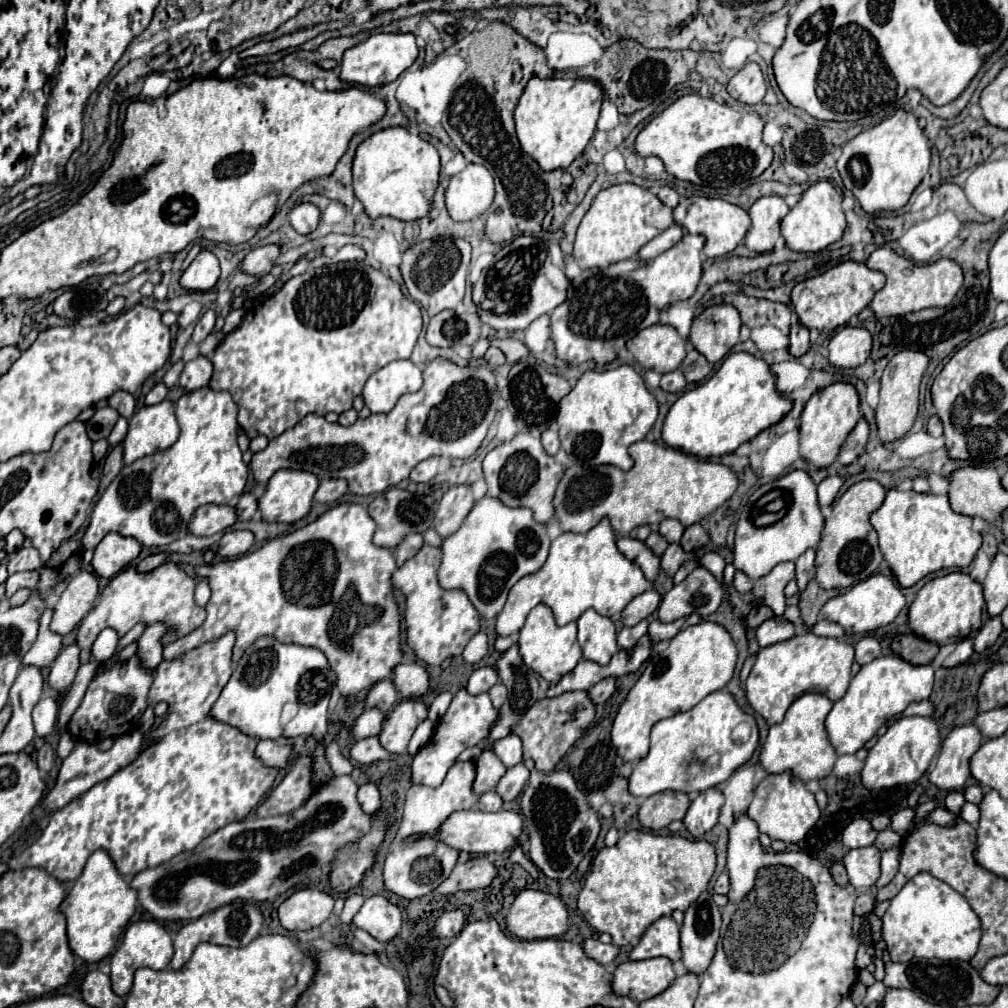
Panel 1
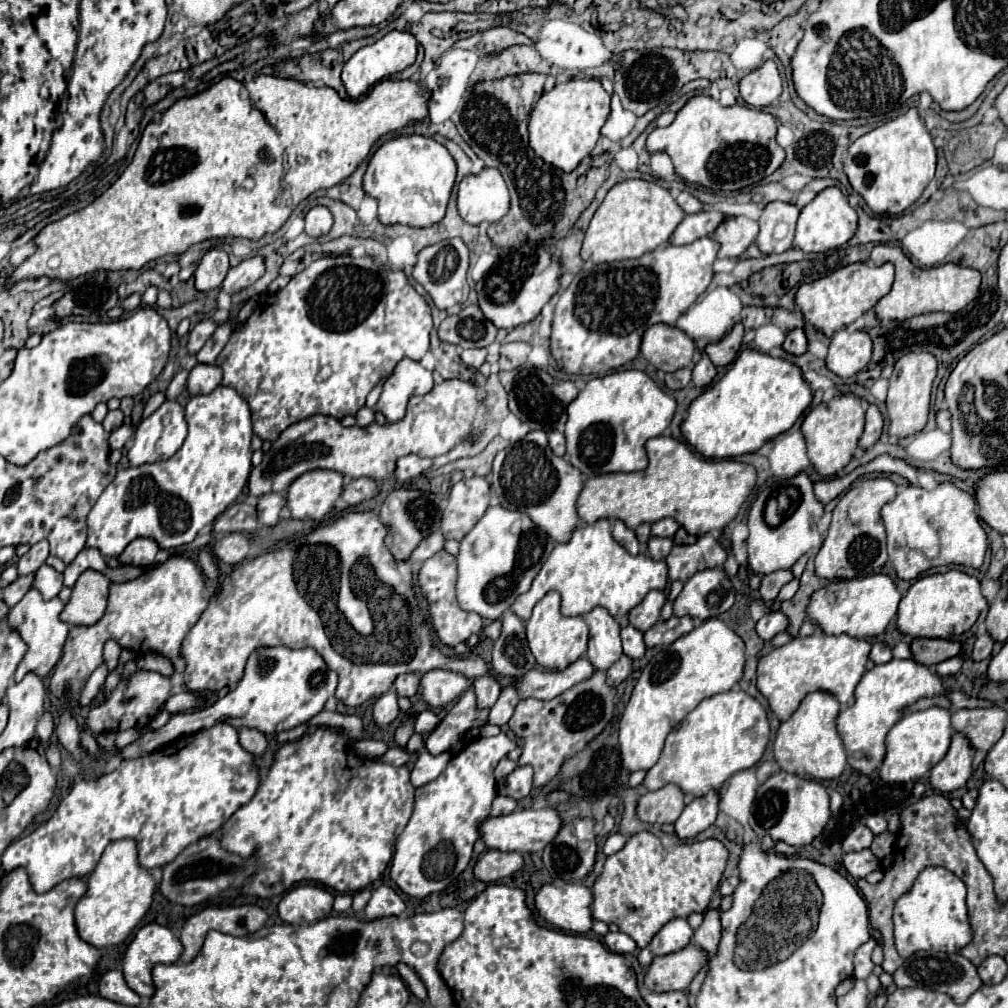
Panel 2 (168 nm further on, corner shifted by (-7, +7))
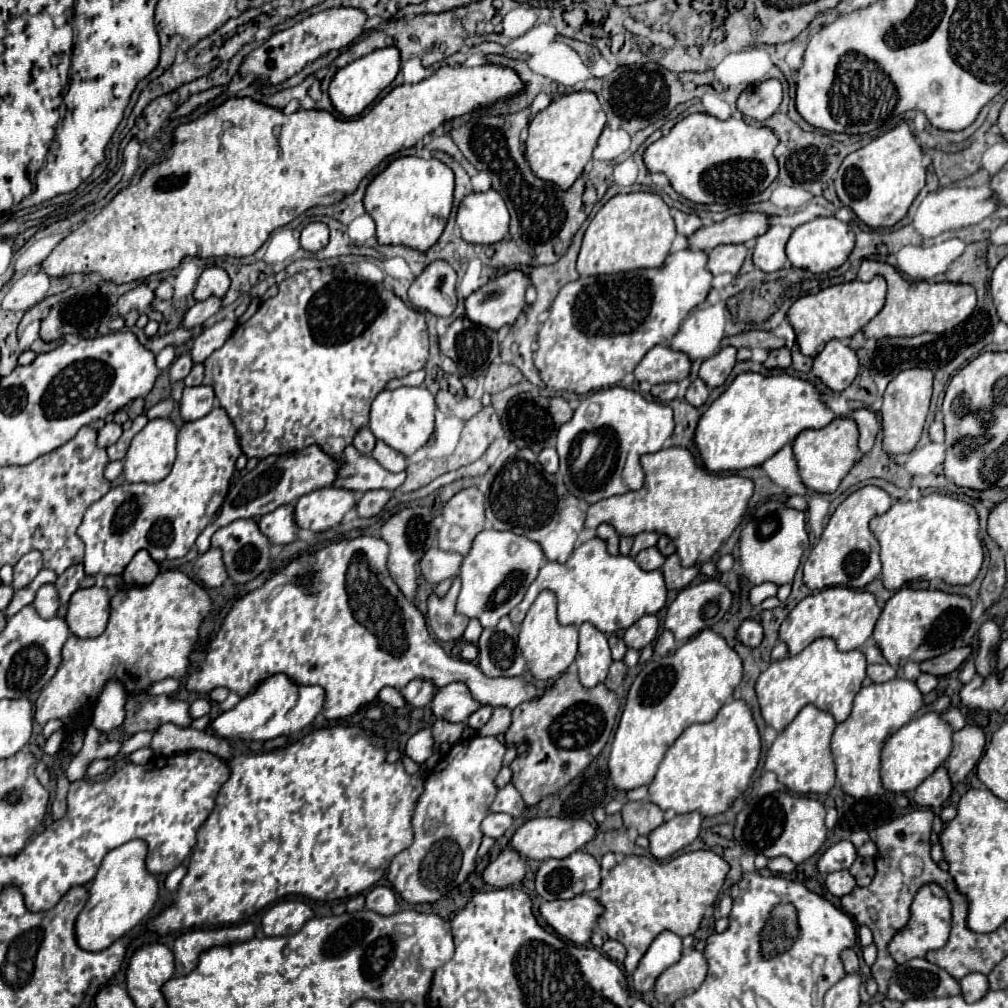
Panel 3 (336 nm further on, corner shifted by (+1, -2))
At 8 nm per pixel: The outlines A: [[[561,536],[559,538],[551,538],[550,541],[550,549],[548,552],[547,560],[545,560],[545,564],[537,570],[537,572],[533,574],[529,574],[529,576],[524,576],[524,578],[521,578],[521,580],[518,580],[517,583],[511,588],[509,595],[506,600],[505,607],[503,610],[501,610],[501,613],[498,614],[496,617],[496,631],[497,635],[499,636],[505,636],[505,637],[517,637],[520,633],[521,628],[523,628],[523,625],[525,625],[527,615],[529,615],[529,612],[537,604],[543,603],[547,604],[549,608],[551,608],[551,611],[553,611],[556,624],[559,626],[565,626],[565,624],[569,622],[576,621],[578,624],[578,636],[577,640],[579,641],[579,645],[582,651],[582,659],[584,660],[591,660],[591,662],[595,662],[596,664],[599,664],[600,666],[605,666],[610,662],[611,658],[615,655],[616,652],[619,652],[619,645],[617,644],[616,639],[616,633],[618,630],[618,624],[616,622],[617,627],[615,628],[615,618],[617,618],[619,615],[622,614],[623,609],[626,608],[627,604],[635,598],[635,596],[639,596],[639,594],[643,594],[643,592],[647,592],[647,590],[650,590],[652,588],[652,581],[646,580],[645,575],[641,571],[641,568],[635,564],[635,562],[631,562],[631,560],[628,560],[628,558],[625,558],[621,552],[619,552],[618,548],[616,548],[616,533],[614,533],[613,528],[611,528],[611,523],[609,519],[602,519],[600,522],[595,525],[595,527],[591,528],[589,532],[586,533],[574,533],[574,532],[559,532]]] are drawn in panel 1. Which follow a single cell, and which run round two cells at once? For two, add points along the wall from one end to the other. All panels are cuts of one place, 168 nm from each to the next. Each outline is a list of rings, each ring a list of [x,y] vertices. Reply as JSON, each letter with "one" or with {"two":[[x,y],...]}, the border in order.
{"A":{"two":[[614,618],[602,615],[595,609],[590,608],[576,621]]}}

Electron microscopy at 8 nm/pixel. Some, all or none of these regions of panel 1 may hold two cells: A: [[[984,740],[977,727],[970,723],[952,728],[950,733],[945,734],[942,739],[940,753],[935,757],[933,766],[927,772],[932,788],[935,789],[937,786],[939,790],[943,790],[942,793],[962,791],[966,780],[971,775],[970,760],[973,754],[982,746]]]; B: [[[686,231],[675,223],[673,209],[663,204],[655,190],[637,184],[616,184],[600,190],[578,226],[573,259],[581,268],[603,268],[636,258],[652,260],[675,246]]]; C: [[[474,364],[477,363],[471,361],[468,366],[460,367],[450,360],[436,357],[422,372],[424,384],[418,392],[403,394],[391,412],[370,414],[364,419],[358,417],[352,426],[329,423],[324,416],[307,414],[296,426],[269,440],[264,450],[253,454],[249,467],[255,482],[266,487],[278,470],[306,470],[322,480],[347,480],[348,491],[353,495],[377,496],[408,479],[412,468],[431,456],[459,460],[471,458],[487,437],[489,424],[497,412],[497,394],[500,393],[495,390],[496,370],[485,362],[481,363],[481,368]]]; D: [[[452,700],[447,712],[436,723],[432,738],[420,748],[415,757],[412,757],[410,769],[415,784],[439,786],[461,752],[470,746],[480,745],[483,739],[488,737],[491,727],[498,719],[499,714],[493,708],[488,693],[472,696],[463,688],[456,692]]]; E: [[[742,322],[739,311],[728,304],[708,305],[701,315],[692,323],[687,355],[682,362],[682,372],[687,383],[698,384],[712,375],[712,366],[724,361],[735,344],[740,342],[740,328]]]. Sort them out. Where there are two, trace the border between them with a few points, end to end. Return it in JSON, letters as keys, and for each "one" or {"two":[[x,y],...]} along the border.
{"A":"one","B":{"two":[[674,223],[655,235],[635,257]]},"C":"one","D":"one","E":{"two":[[689,346],[691,345],[696,349],[712,365]]}}

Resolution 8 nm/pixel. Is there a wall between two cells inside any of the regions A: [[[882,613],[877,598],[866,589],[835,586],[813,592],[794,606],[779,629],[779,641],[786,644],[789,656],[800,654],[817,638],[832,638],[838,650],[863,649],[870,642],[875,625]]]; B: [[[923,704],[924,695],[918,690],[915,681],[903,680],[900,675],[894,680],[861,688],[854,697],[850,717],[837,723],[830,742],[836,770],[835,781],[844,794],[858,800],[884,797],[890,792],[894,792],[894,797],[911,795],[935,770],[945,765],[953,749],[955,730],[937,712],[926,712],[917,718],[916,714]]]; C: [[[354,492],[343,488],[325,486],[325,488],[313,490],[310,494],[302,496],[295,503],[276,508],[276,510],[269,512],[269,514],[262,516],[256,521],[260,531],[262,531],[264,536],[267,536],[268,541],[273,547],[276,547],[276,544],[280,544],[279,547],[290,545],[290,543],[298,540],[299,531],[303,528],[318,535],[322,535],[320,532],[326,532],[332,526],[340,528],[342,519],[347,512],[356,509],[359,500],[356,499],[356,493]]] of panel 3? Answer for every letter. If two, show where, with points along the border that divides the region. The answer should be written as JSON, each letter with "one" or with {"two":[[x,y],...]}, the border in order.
{"A":"one","B":{"two":[[915,717],[902,725],[883,744],[881,749],[880,779],[886,793]]},"C":{"two":[[295,503],[294,520],[300,529]]}}

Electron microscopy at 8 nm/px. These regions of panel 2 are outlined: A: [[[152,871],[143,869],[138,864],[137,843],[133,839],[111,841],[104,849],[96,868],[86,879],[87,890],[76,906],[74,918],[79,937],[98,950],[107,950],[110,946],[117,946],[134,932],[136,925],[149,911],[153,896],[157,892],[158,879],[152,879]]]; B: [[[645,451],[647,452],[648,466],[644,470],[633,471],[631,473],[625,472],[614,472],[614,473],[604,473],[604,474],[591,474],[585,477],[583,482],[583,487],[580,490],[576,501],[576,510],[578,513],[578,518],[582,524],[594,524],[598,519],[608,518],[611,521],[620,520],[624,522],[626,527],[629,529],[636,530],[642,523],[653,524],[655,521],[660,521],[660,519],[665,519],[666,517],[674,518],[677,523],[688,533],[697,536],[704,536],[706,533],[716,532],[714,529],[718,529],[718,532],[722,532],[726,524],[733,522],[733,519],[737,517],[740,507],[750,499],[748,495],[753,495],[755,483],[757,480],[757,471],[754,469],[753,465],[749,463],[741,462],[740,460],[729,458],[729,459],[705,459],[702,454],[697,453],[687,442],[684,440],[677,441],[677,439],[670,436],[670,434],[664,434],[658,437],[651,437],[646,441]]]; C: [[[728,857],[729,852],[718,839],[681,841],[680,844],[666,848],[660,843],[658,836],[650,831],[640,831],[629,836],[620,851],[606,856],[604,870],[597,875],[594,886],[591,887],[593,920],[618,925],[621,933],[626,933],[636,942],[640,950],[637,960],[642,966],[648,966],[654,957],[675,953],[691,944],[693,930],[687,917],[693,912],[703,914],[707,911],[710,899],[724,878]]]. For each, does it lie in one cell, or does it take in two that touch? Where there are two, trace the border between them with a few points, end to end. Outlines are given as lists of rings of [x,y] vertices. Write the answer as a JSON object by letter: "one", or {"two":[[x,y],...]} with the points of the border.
{"A":"one","B":"one","C":{"two":[[686,918],[678,916],[668,920],[641,950]]}}

